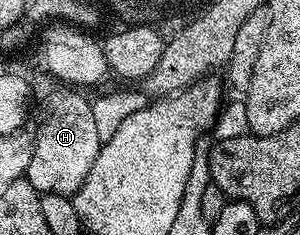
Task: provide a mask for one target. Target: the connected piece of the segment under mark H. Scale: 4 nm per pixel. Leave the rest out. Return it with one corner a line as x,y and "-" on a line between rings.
66,87
61,90
50,94
40,109
40,126
34,129
34,155
26,180
41,195
54,193
57,197
71,198
86,183
102,142
94,124
92,101
78,94
81,92

